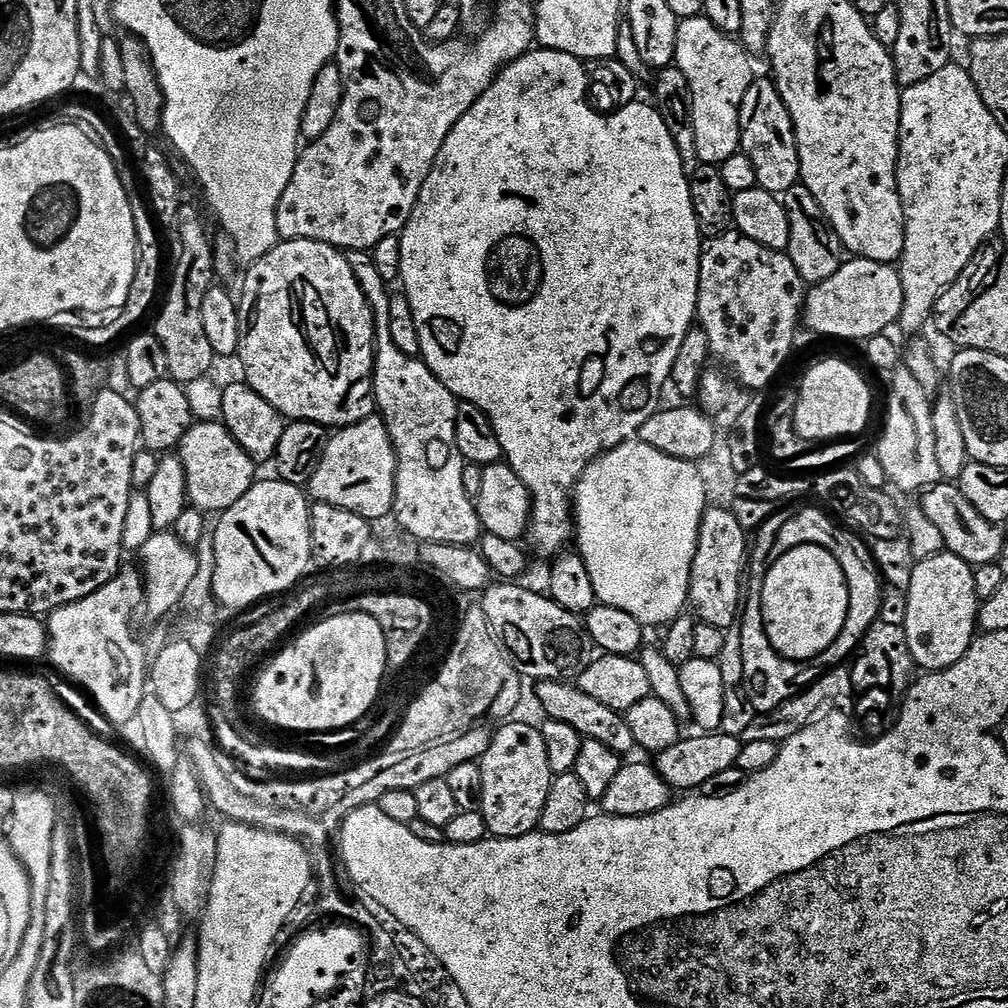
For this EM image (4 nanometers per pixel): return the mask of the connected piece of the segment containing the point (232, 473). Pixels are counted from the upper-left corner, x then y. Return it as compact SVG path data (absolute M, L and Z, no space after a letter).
M196 422L188 429L188 433L180 440L178 455L188 487L188 499L191 507L200 509L205 514L219 514L225 512L246 490L250 490L258 479L257 461L246 454L238 446L238 442L231 436L220 422Z

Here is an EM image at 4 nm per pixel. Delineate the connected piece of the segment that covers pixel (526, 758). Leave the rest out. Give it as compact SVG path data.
M504 722L495 729L486 754L478 763L482 770L482 802L479 812L486 818L486 826L493 837L517 840L537 831L542 818L542 806L550 795L554 779L546 742L539 727L532 724Z

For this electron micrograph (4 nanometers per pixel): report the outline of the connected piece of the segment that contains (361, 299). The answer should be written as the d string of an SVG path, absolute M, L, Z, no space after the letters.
M285 240L277 243L275 248L270 249L261 260L255 260L247 269L248 272L244 276L244 297L239 297L240 306L240 351L238 353L238 361L244 367L243 379L248 385L258 393L262 398L266 398L266 402L270 402L270 406L274 406L274 410L278 410L280 415L289 421L305 420L306 422L314 422L315 424L323 424L329 430L339 430L341 428L349 428L351 424L357 424L366 419L367 416L373 415L377 411L376 397L372 395L372 367L376 361L376 316L372 312L372 307L366 302L366 294L362 294L362 286L358 282L358 278L354 278L354 270L350 270L350 262L347 255L341 249L323 244L322 242L314 242L313 240Z

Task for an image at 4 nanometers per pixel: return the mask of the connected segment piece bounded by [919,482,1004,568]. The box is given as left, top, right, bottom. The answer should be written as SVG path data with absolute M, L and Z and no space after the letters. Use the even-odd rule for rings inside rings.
M952 482L938 483L927 489L921 498L920 510L942 533L944 547L947 551L962 558L974 568L997 563L1001 559L1000 556L1004 550L1001 527L990 523L988 519L982 517L982 514L978 514L978 510L962 494L959 485Z

